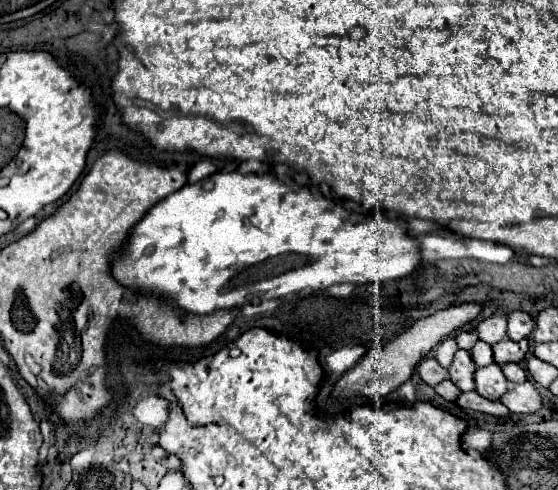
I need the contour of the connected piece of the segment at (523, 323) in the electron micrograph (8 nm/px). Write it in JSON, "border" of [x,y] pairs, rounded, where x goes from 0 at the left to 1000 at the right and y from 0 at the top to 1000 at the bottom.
{"border":[[[914,637],[910,641],[910,690],[921,698],[932,698],[935,690],[946,690],[957,673],[957,653],[943,637]]]}

